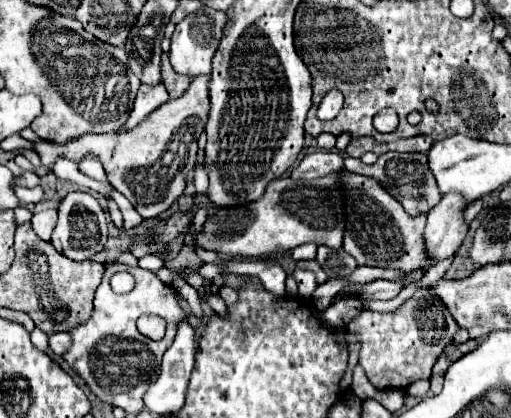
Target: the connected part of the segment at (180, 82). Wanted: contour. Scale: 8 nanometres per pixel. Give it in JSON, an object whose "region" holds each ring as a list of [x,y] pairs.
{"region":[[[162,54],[162,82],[170,94],[170,98],[180,98],[186,88],[190,86],[190,78],[174,74],[170,62],[168,62],[168,54]]]}

